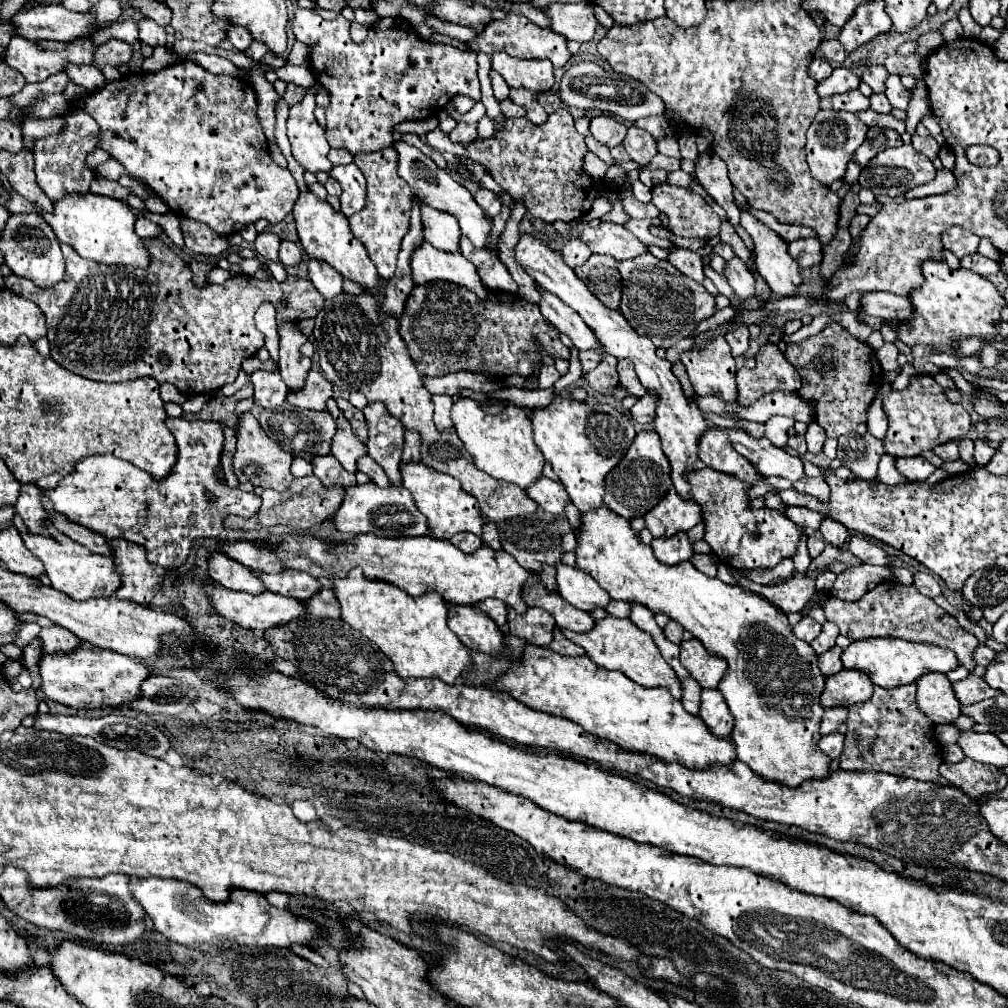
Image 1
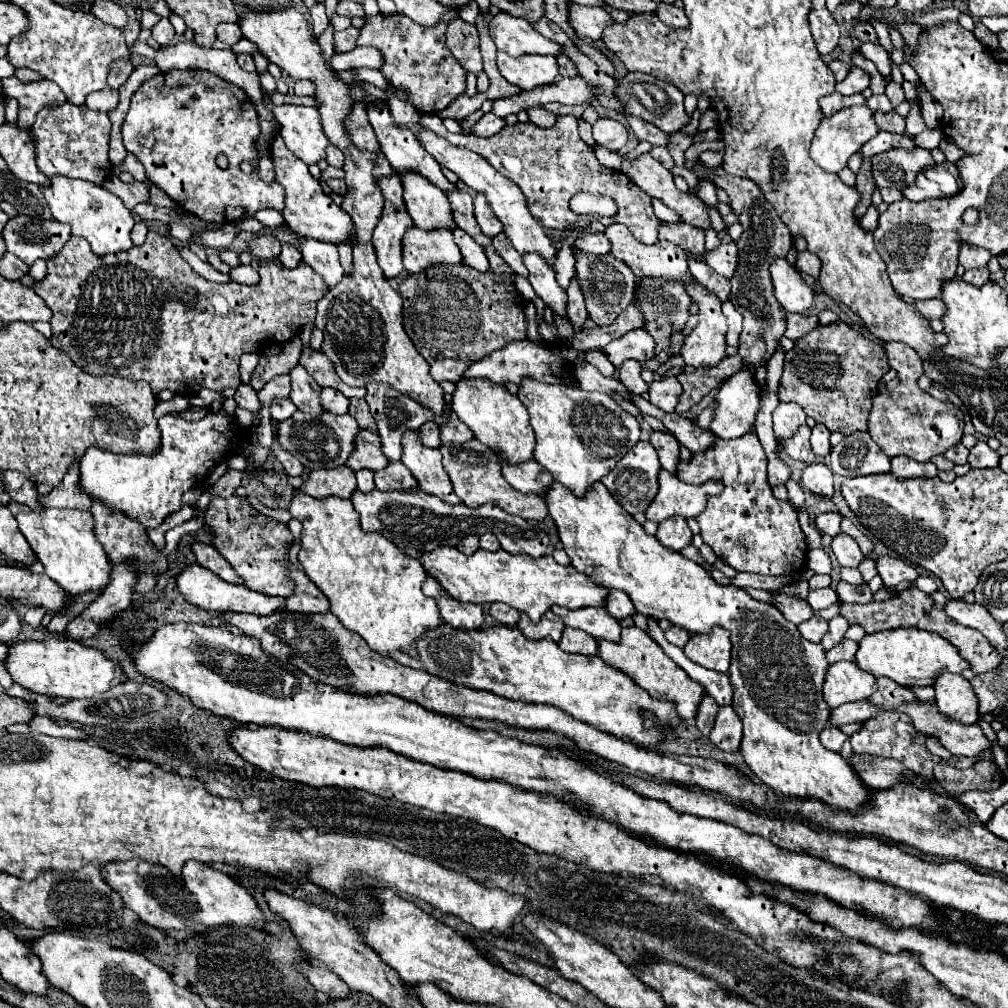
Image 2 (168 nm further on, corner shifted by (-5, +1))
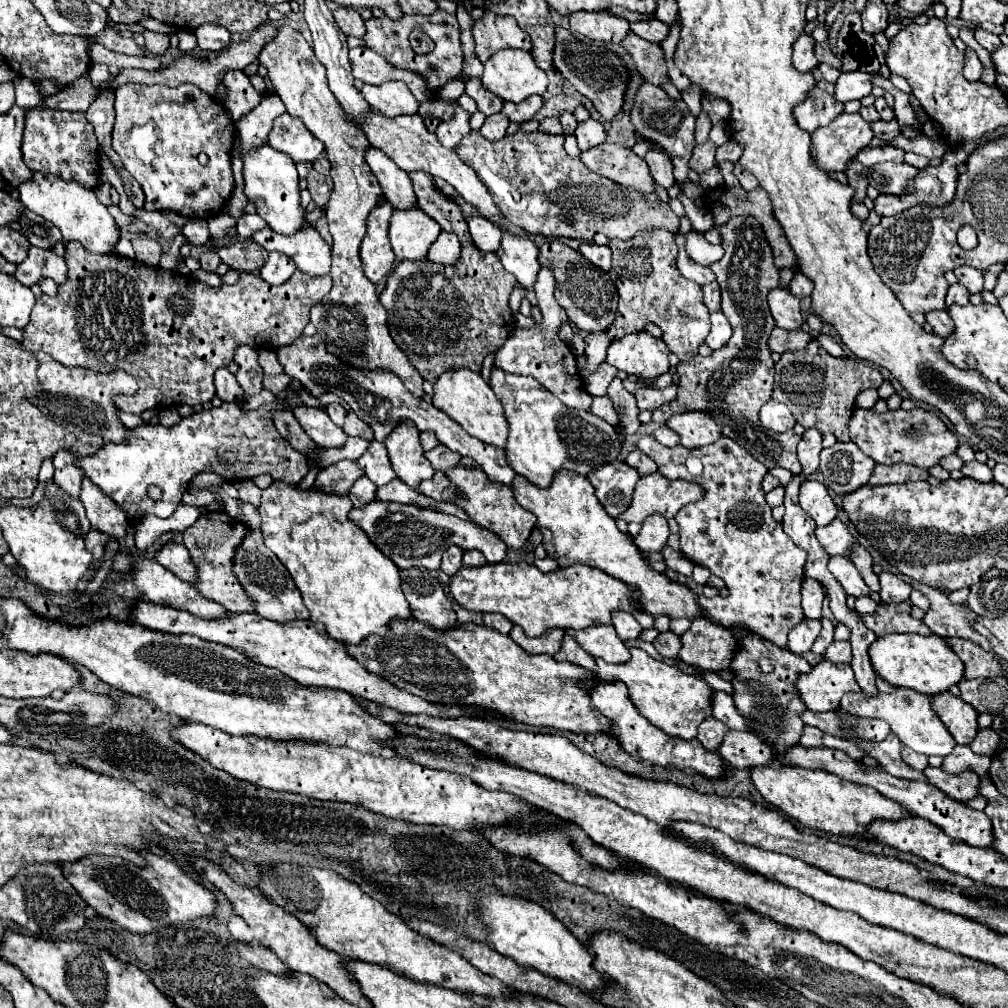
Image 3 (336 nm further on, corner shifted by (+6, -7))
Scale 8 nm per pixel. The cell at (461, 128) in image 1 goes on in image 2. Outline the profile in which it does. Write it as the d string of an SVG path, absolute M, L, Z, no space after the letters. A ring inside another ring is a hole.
M483 114L483 118L477 120L477 122L473 124L471 134L475 134L475 136L483 136L483 138L489 138L489 136L497 134L503 126L505 126L503 118L493 116L493 114Z

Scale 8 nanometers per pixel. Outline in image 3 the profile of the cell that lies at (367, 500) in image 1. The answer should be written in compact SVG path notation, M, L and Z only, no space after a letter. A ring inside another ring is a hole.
M374 500L364 508L352 508L348 518L354 524L358 524L368 534L368 538L378 546L378 550L382 550L382 554L386 554L398 568L424 566L428 570L438 570L442 554L452 544L464 550L472 550L472 548L480 550L486 556L488 564L502 562L506 556L506 544L490 530L474 522L464 522L456 516L448 516L434 510L420 510L412 504Z

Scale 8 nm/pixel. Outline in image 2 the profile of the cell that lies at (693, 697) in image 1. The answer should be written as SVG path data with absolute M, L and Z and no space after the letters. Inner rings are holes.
M705 694L703 700L701 700L701 704L699 704L697 716L695 716L695 724L697 724L697 728L699 728L705 736L709 736L709 732L711 732L711 728L713 728L717 708L719 708L719 706L715 704L715 698L709 696L709 694Z

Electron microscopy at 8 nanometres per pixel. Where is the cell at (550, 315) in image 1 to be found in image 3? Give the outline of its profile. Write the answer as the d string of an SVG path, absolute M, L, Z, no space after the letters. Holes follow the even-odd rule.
M504 234L502 236L500 262L528 290L534 288L536 274L540 270L540 264L536 260L536 256L538 256L538 248L530 238L514 236L514 234Z

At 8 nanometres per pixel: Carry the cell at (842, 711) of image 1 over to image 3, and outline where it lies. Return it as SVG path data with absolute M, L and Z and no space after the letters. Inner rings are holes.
M894 688L892 694L878 692L876 696L868 696L862 690L848 692L842 696L840 708L852 716L858 716L858 718L886 720L890 724L892 732L900 738L900 742L904 746L912 748L914 752L926 754L926 756L948 756L956 744L952 740L950 732L944 728L942 720L936 716L936 712L932 712L932 696L912 692L910 688Z

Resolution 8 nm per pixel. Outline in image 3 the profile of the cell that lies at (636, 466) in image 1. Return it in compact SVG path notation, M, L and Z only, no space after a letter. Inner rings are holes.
M614 460L604 464L588 474L588 480L596 488L596 496L604 510L616 518L620 516L632 502L632 492L636 482L640 480L638 472L630 468L626 462Z

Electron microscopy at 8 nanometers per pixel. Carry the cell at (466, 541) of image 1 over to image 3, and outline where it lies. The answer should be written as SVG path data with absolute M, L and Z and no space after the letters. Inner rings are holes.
M450 546L450 548L444 552L444 556L442 556L440 570L442 570L446 576L454 576L460 568L462 568L462 550L456 548L456 546Z

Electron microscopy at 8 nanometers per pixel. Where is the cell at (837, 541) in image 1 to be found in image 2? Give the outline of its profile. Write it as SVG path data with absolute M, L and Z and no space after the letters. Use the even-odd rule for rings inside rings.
M841 532L841 536L835 536L833 538L833 554L837 556L837 562L841 566L851 566L851 568L857 568L861 562L863 562L863 554L859 550L859 544L855 538L847 536L845 532Z

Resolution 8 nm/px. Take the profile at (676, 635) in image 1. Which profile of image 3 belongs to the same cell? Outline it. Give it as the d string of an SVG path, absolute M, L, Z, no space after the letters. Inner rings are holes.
M660 632L658 638L652 642L654 648L664 656L664 658L678 658L680 652L680 636L674 632Z

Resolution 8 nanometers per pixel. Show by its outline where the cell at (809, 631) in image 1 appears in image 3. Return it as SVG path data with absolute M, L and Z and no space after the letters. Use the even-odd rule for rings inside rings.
M802 620L790 634L788 634L788 650L794 654L810 652L814 640L820 634L820 620Z

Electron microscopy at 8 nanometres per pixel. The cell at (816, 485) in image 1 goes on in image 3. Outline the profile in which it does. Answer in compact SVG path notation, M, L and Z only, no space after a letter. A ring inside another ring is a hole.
M854 546L852 548L852 558L850 558L852 562L854 562L854 566L858 568L858 572L860 572L860 576L864 578L864 582L870 586L870 590L872 592L878 592L880 590L880 580L878 580L878 576L874 574L874 570L872 570L872 556L862 548L862 546Z

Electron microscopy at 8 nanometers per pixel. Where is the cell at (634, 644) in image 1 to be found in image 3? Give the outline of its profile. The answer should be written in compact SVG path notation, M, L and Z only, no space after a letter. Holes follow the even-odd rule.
M630 648L632 660L628 664L608 664L600 658L596 658L598 670L596 674L604 680L622 680L628 690L634 706L638 712L648 718L654 726L662 728L666 734L682 738L682 740L694 740L698 734L698 726L712 716L712 688L706 684L704 678L694 674L684 674L676 666L670 666L666 662L654 660L640 648Z

